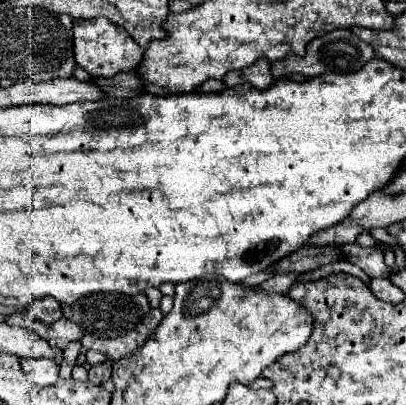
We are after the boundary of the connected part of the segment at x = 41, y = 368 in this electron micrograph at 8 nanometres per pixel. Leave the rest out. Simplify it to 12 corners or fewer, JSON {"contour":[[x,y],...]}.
{"contour":[[22,359],[22,367],[38,387],[58,381],[54,359]]}

